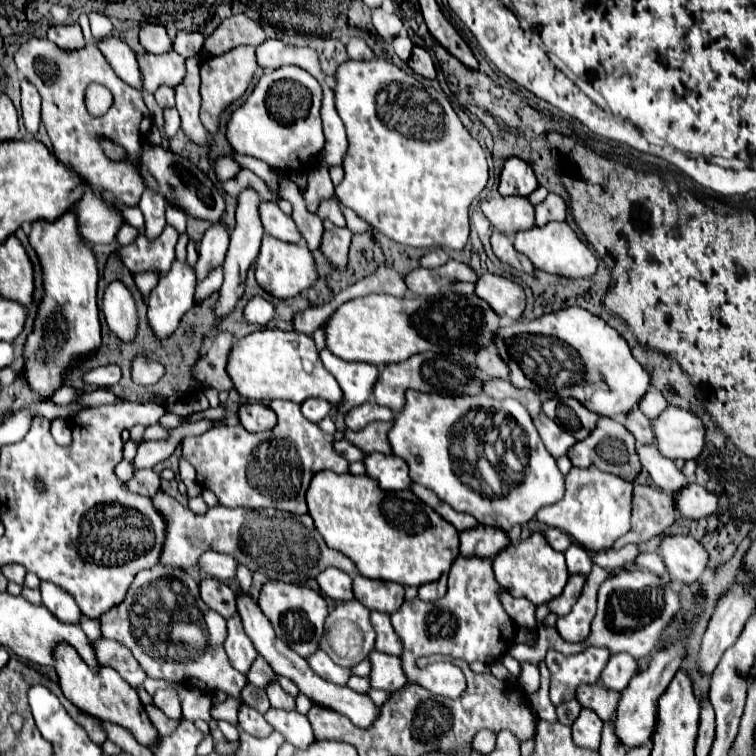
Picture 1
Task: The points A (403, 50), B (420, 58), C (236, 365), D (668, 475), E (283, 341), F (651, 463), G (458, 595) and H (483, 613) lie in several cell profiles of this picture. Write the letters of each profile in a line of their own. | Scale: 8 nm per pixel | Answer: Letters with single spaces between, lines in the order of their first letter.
A
B
C E
D F
G H

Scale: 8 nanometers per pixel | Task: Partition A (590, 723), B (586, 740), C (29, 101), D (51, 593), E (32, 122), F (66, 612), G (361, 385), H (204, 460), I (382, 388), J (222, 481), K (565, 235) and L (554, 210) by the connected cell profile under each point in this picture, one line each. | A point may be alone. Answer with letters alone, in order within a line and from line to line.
A B
C E
D F
G
H J
I
K
L

